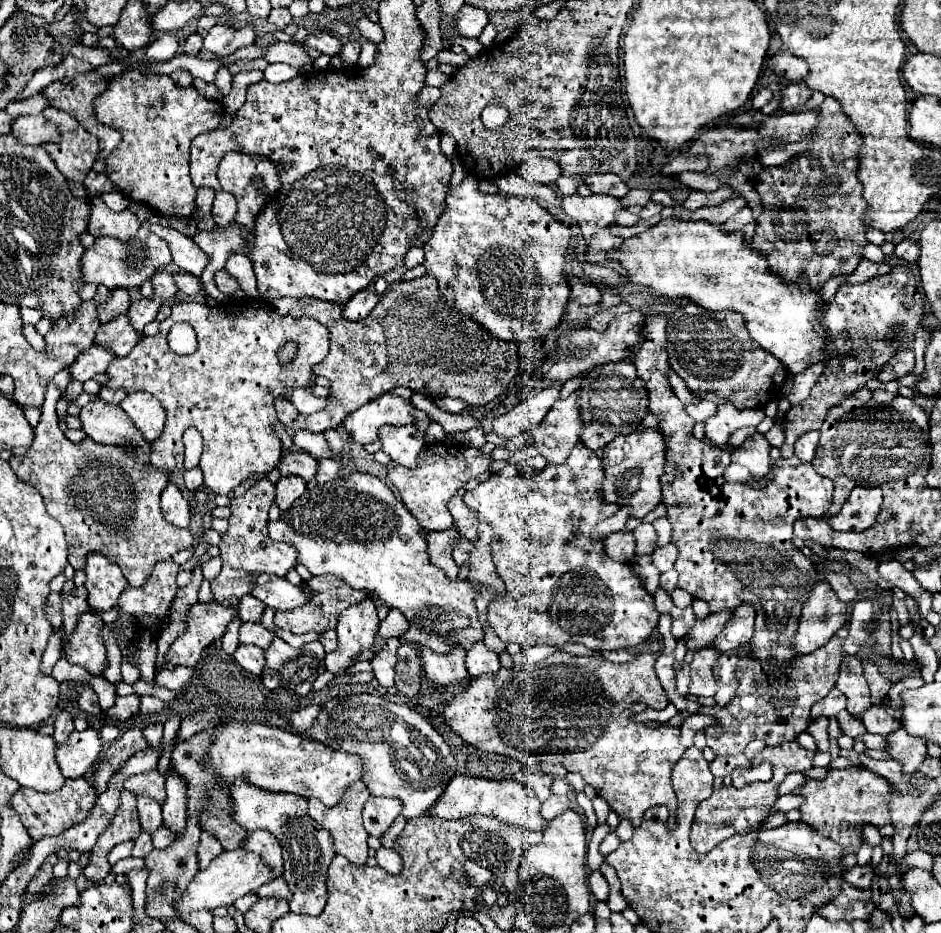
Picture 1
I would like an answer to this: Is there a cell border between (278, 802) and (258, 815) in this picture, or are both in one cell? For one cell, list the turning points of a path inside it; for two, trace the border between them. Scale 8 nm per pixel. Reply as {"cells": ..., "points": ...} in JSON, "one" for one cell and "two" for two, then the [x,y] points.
{"cells":"one","points":[[270,815]]}

